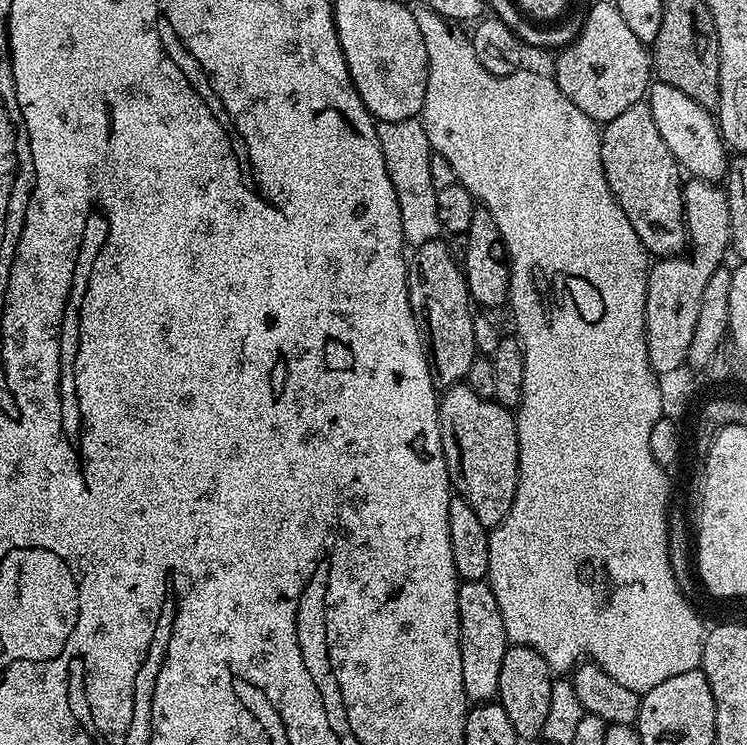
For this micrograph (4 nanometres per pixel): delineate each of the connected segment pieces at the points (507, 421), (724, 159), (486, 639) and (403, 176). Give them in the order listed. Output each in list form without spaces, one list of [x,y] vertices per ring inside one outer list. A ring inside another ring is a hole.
[[[464,382],[443,389],[438,407],[442,450],[455,495],[472,507],[482,526],[494,529],[510,514],[518,490],[520,451],[516,417],[495,399],[487,400],[474,394]]]
[[[659,82],[649,87],[646,103],[652,111],[654,126],[658,126],[658,134],[662,134],[662,142],[666,142],[670,154],[674,154],[676,163],[689,177],[713,182],[725,179],[730,152],[720,135],[717,117],[709,109],[698,106],[698,102],[682,94],[682,90],[674,90],[674,86]]]
[[[466,580],[461,583],[458,590],[458,618],[460,619],[464,693],[472,702],[495,701],[500,690],[498,678],[502,674],[502,658],[506,658],[506,650],[510,647],[510,641],[506,634],[506,626],[502,626],[502,610],[498,610],[498,598],[494,598],[494,590],[488,585],[487,580]]]
[[[418,118],[403,119],[402,122],[379,121],[376,125],[379,145],[382,146],[383,161],[387,173],[398,195],[399,214],[405,241],[411,246],[424,245],[437,239],[442,232],[438,222],[437,188],[430,173],[430,158],[433,150],[426,138],[423,121]]]

